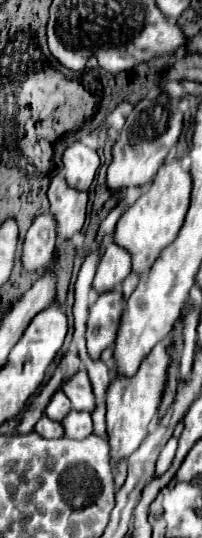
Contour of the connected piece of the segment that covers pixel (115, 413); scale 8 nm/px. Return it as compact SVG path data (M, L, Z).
M168 339L156 345L150 355L140 365L140 371L132 379L114 379L108 387L108 415L106 415L106 433L110 443L110 463L112 467L128 459L138 447L140 441L148 435L148 425L156 417L160 409L160 397L164 395L164 381L168 379L168 365L172 365L172 357L168 357Z

